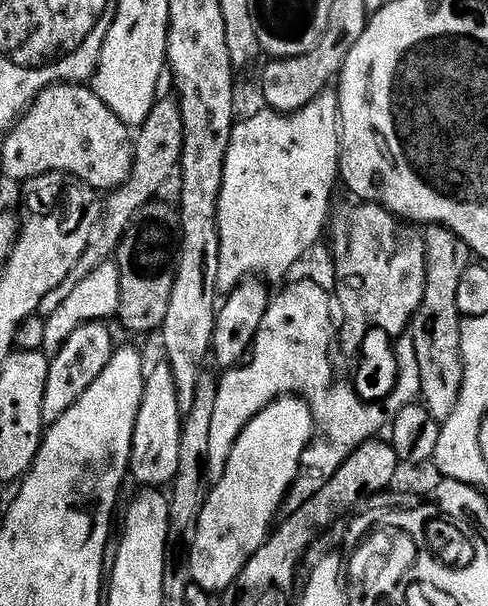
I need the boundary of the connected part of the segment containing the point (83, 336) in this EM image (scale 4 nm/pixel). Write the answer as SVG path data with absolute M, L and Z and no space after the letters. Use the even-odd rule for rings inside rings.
M106 322L80 326L80 330L76 330L72 338L68 338L68 342L64 342L64 346L52 357L48 370L48 382L44 390L43 425L54 424L64 414L68 414L68 410L76 406L84 390L88 390L88 386L92 386L92 382L96 382L96 378L104 374L104 366L108 366L108 362L114 357L116 351L116 343L114 344L114 336L110 333L110 326Z

